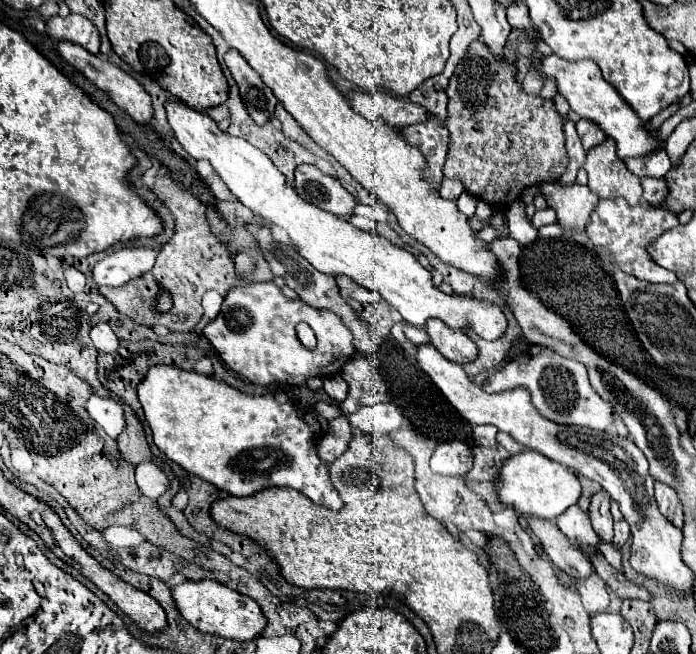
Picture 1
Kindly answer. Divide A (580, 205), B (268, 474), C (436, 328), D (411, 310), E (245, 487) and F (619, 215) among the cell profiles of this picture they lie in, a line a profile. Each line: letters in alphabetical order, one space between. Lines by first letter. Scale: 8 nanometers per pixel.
A
B E
C
D
F

